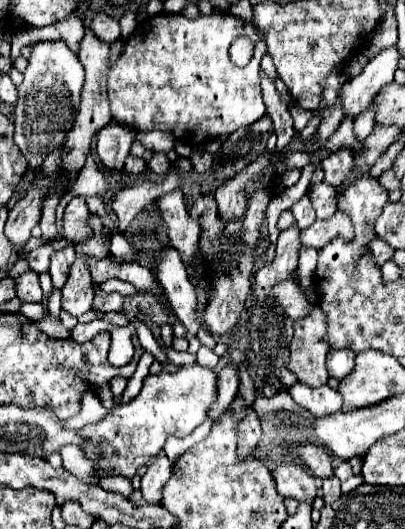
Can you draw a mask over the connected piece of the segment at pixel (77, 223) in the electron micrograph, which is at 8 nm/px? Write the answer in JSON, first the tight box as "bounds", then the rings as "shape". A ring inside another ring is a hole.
{"bounds":[62,198,90,244],"shape":[[[74,198],[62,218],[62,230],[64,230],[64,240],[76,244],[80,240],[86,240],[90,236],[90,228],[86,226],[86,220],[90,216],[90,210],[84,202],[84,198]]]}

